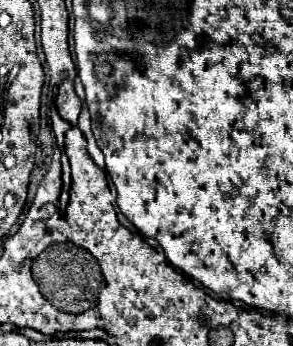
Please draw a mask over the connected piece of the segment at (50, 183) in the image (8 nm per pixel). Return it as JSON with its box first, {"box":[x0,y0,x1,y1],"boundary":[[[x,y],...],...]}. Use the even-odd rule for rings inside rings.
{"box":[35,150,63,204],"boundary":[[[59,150],[55,152],[55,156],[53,156],[53,162],[51,162],[51,168],[49,168],[49,172],[45,174],[45,178],[43,178],[43,182],[39,184],[39,188],[37,188],[37,194],[35,194],[35,202],[37,200],[43,200],[43,204],[47,204],[47,202],[53,202],[53,204],[57,204],[59,202],[59,198],[61,198],[61,188],[63,188],[63,180],[61,180],[61,160],[59,160]]]}

